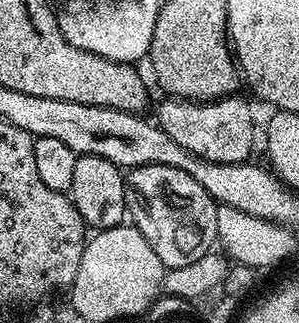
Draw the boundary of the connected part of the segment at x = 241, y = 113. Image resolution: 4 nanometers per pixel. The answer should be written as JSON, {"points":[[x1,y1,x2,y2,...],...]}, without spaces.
{"points":[[172,97,162,98,156,122,189,155,212,163,243,163,253,151,253,111,242,97,214,99,212,103,190,103]]}

